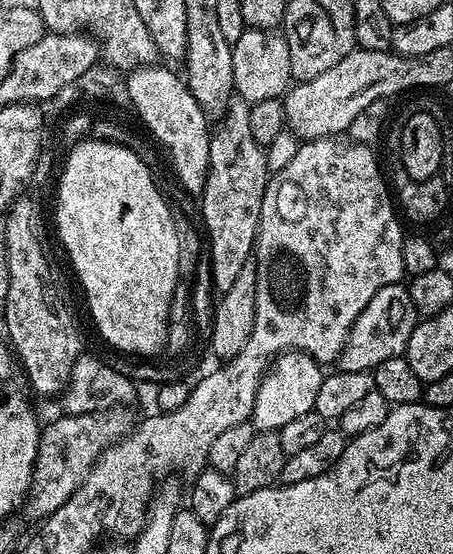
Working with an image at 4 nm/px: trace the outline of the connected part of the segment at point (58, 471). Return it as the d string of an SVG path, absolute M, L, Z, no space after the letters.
M127 409L95 411L92 415L60 414L39 433L39 448L35 458L35 468L31 474L31 490L25 500L25 507L31 510L35 521L42 521L73 497L73 493L83 484L89 469L99 459L106 447L113 446L132 430L132 412Z

